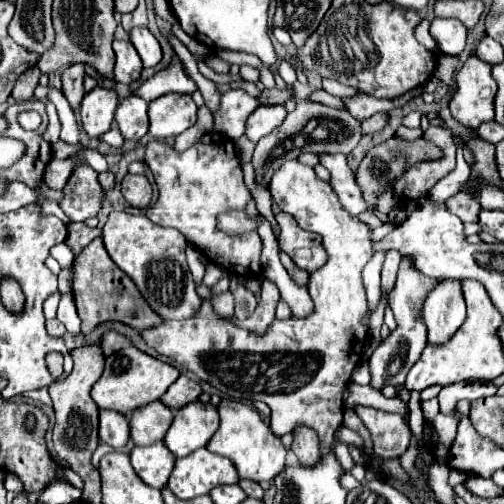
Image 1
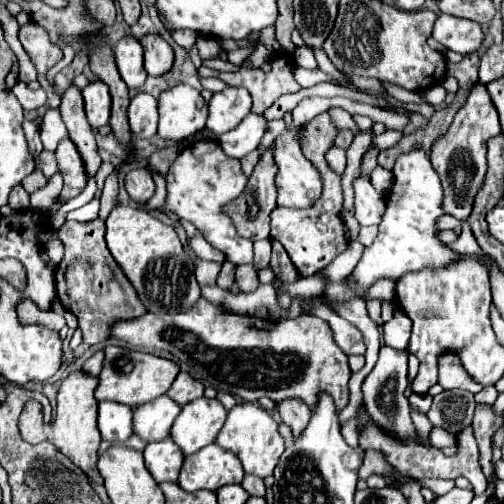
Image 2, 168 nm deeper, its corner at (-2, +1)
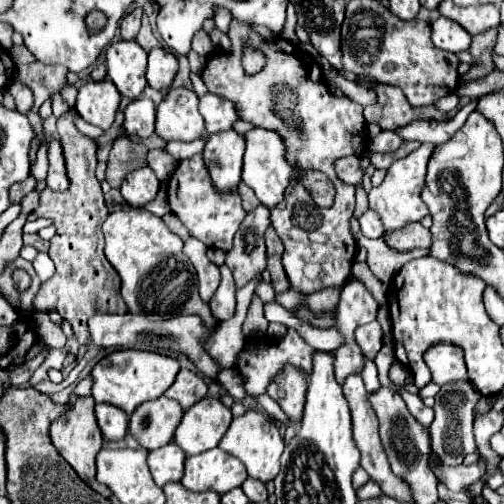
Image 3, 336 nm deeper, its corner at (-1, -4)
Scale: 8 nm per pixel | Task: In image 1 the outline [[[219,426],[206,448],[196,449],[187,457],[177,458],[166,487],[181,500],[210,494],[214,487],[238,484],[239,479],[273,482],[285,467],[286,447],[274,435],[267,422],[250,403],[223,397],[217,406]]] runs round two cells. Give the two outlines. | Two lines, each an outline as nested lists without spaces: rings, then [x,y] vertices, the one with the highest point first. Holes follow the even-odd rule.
[[[223,397],[217,411],[219,426],[206,448],[212,453],[230,459],[236,466],[240,479],[272,483],[274,477],[283,471],[288,453],[281,438],[274,435],[269,424],[262,420],[260,413],[250,403]]]
[[[207,448],[196,449],[187,457],[177,458],[166,487],[181,500],[210,494],[214,487],[238,484],[234,463]]]

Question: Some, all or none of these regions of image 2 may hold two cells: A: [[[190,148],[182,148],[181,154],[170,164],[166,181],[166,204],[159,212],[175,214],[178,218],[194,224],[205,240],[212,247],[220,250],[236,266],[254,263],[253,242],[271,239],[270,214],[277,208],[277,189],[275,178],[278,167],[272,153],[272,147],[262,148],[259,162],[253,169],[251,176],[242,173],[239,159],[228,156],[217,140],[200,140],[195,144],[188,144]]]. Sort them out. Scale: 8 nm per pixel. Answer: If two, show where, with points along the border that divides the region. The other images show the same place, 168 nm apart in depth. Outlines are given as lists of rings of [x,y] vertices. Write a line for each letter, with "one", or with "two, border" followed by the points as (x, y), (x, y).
A: two, border (249, 177), (243, 190), (219, 211), (232, 223), (238, 234), (246, 237), (252, 243)

